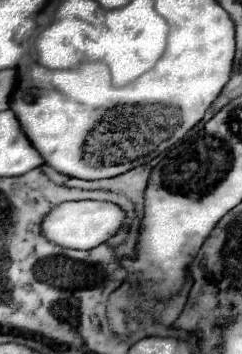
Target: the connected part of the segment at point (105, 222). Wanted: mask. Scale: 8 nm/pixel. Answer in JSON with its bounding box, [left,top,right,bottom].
[41,200,125,250]

